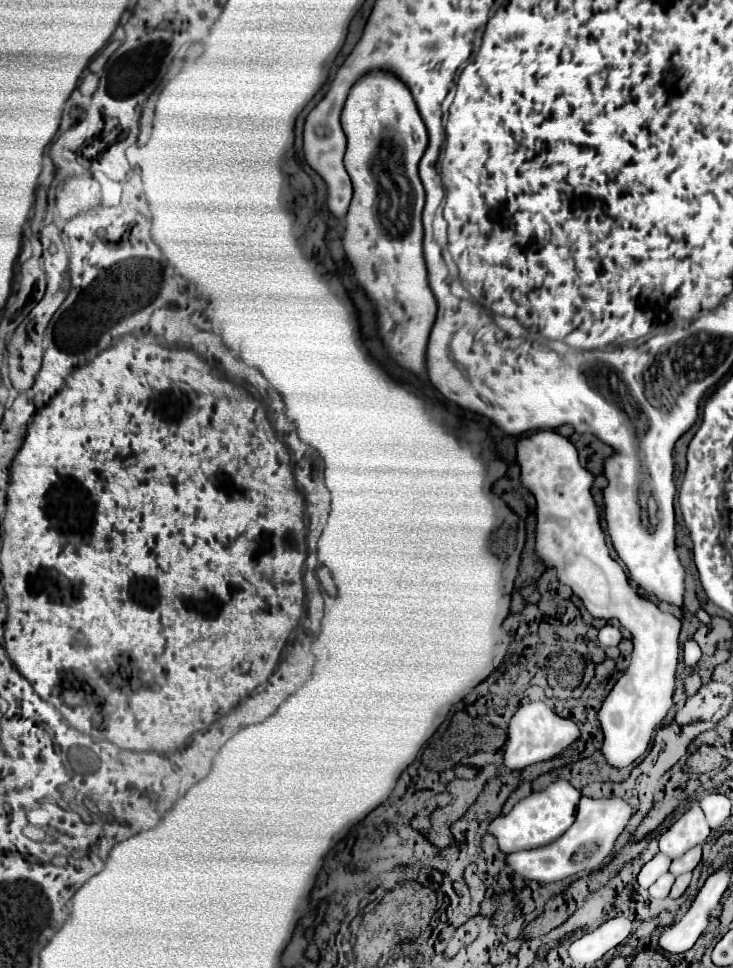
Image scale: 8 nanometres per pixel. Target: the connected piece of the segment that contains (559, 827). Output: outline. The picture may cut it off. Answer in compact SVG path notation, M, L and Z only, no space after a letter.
M566 780L552 782L546 790L530 794L528 798L520 800L506 816L498 816L490 824L490 832L496 836L500 850L506 854L546 846L558 840L574 824L578 800L580 800L580 790L574 788L570 782Z

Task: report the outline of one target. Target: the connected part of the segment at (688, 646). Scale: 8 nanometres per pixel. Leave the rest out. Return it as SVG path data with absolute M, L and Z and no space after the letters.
M689 639L683 644L683 661L686 666L694 668L701 656L702 651L693 639Z

